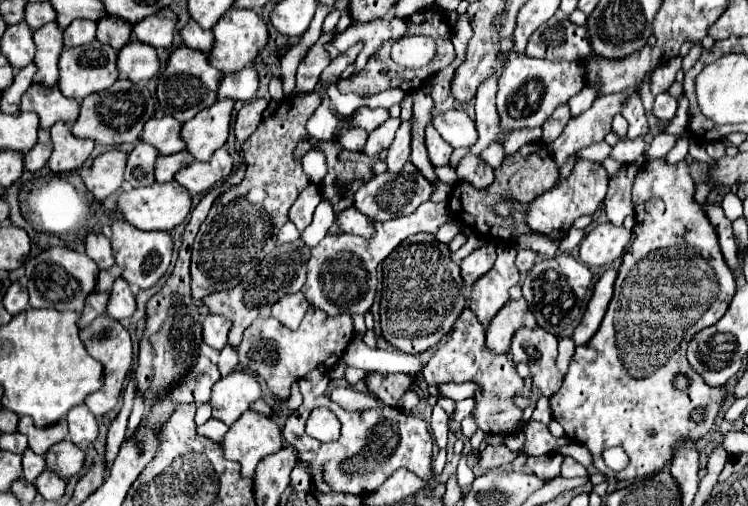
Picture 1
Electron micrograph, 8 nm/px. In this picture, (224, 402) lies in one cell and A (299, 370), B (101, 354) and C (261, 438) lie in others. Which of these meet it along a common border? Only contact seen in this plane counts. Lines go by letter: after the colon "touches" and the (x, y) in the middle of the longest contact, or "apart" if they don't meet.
A: touches (251, 371)
B: apart
C: touches (240, 416)

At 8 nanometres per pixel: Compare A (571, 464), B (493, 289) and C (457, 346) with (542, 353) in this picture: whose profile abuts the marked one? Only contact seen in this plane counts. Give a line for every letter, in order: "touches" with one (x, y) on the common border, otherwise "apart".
A: apart
B: apart
C: touches (512, 360)

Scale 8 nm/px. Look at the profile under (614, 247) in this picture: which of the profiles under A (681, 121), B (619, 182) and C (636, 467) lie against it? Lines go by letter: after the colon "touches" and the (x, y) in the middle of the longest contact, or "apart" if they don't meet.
A: apart
B: touches (613, 224)
C: touches (625, 249)

